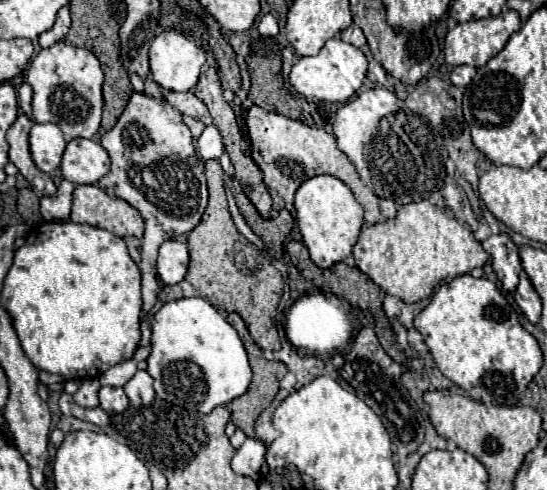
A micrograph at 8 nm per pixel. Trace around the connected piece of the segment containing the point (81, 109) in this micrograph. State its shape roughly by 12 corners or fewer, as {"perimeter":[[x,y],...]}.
{"perimeter":[[65,42],[41,50],[25,76],[35,122],[65,140],[101,124],[103,70]]}

